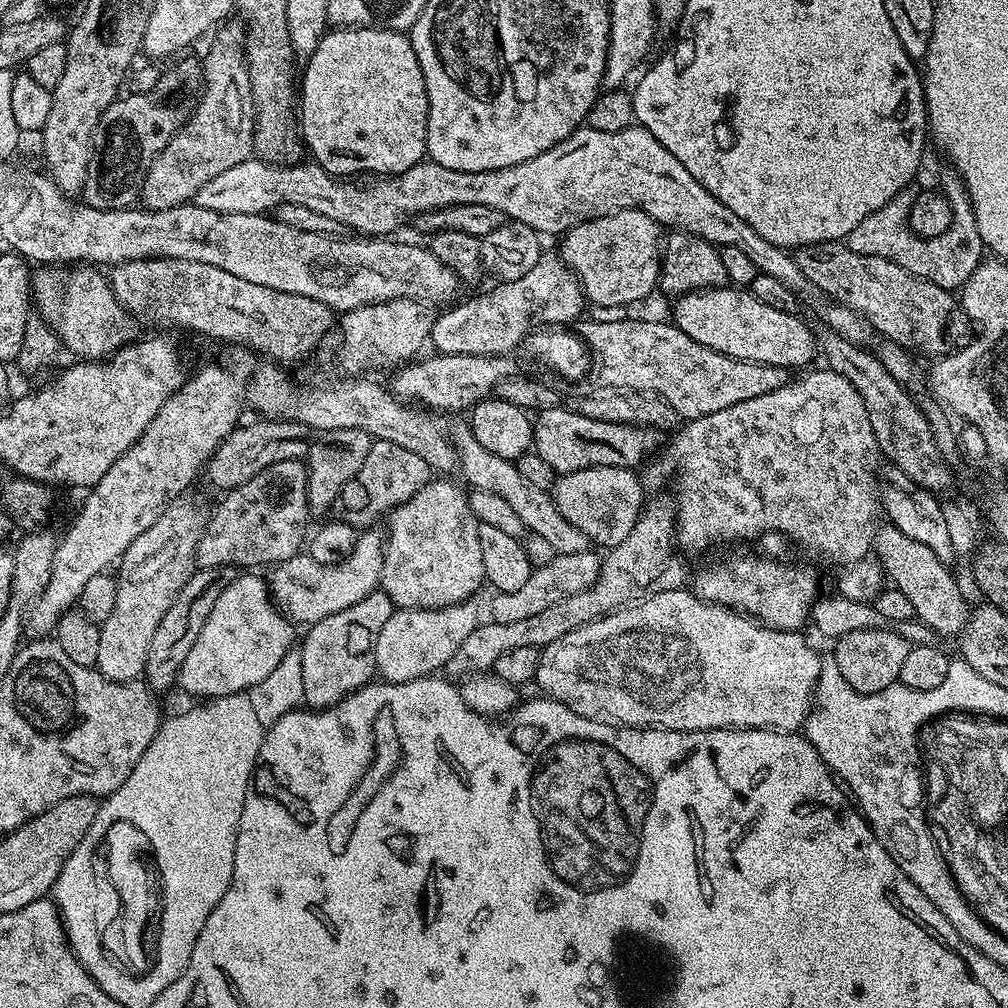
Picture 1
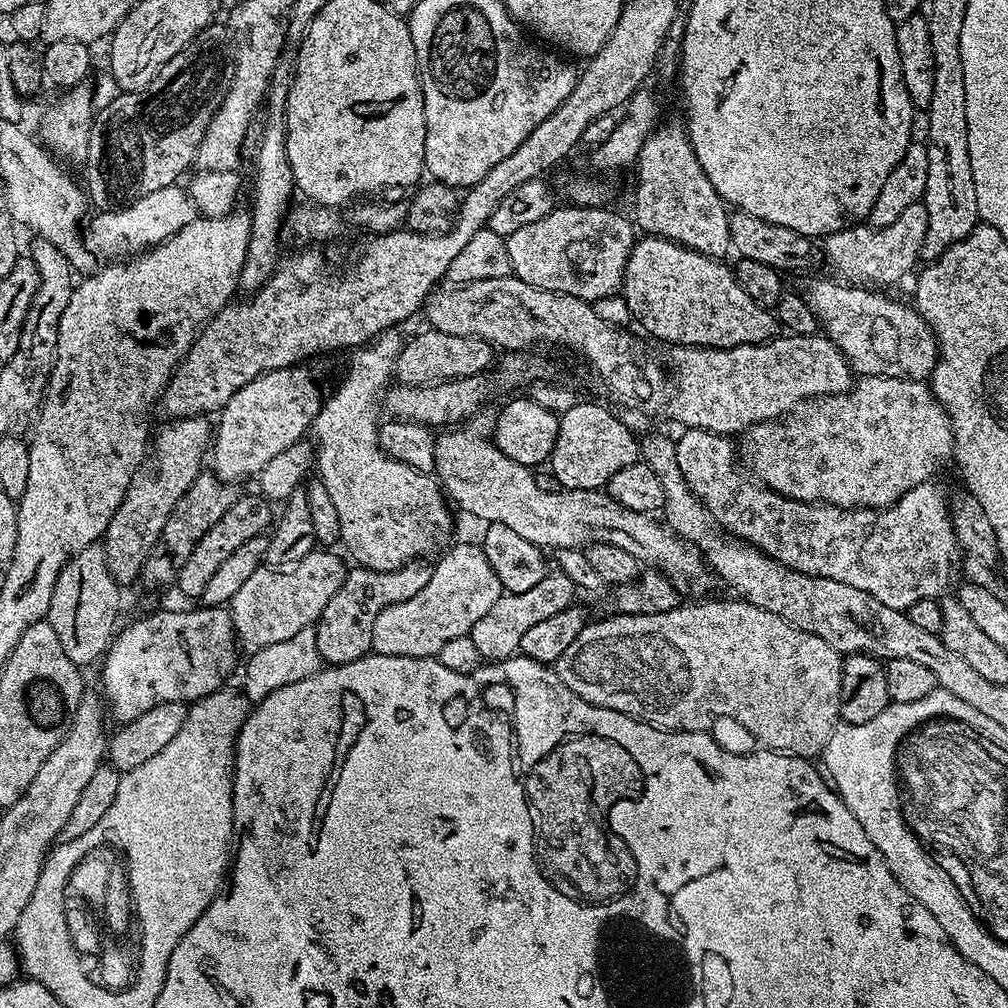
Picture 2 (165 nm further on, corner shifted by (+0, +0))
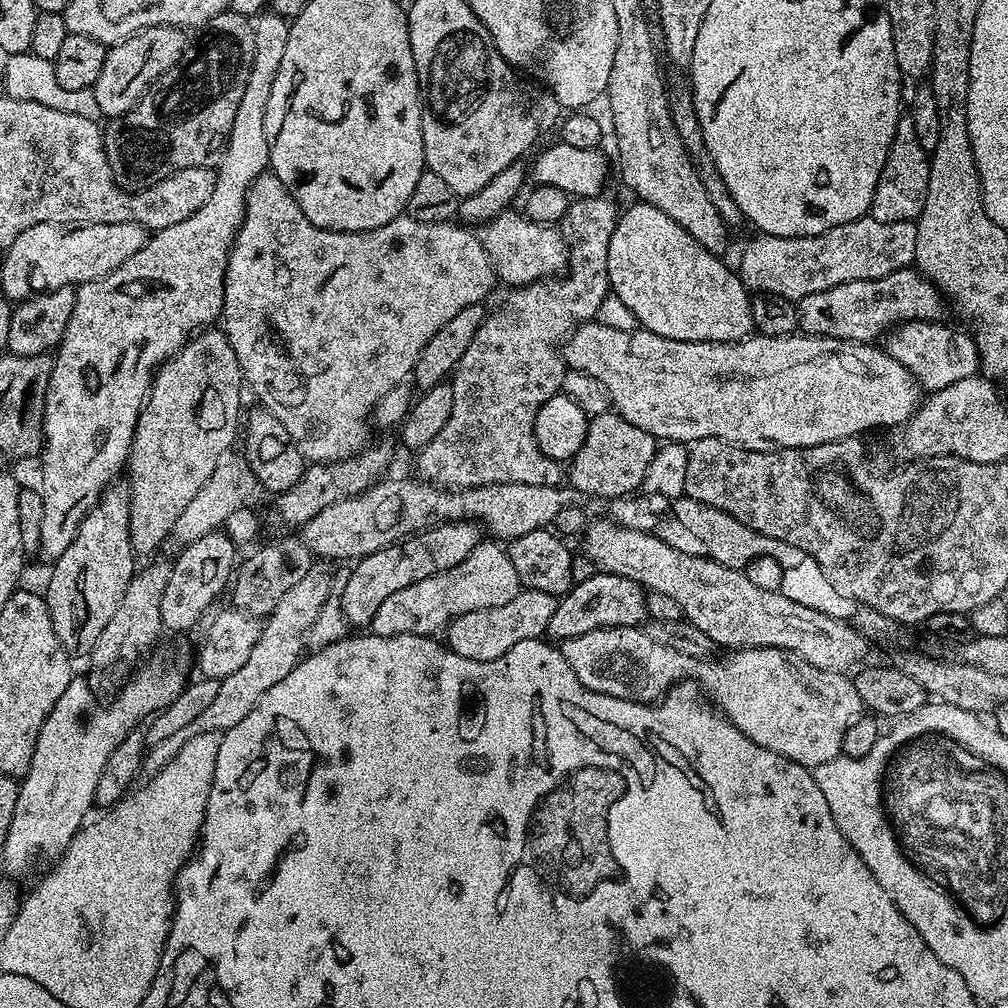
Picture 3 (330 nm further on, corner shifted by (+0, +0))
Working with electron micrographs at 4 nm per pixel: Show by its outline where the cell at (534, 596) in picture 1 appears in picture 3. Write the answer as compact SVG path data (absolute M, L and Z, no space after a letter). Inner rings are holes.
M521 590L510 602L503 606L494 606L486 610L470 610L470 614L462 614L453 620L446 629L447 647L454 654L462 654L462 658L470 658L478 662L490 662L494 658L502 658L506 650L518 646L518 642L541 639L550 626L550 618L556 609L557 597L538 590Z

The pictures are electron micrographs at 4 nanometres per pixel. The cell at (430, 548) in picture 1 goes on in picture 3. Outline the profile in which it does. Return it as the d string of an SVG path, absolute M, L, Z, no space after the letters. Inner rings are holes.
M265 170L250 186L244 221L238 230L236 241L228 252L228 269L224 279L222 331L238 358L243 383L247 387L248 384L252 387L252 392L261 400L257 401L264 411L274 414L274 418L278 418L282 426L286 426L286 434L290 434L290 438L304 455L305 461L344 460L347 456L356 455L369 443L370 417L378 398L382 398L382 394L390 394L390 390L394 390L397 384L407 381L413 375L426 342L430 342L430 338L434 338L434 334L438 334L438 330L442 330L442 326L446 326L446 322L450 322L454 314L466 310L466 306L487 301L492 284L494 285L492 263L486 250L482 250L479 235L471 227L461 226L456 222L442 224L418 222L406 214L401 214L398 218L386 222L386 226L378 226L374 230L331 232L314 226L314 222L305 218L298 202L294 202L286 186L282 186L280 179L271 170Z

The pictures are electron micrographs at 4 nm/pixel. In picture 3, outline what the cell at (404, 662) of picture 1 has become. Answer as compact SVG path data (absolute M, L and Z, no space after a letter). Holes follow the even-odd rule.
M481 542L466 554L466 558L462 558L462 562L458 562L458 566L450 566L450 570L442 570L442 574L422 578L422 582L414 582L414 586L390 594L390 598L378 606L370 632L373 636L432 636L439 628L440 631L447 629L462 614L470 614L470 610L503 606L521 590L518 573L507 551L499 543Z

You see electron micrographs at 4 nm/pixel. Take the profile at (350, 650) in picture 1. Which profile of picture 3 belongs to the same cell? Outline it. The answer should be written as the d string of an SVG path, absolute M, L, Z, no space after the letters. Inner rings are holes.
M455 520L407 536L405 540L388 544L374 554L355 561L351 565L352 573L344 580L344 588L339 589L346 622L353 629L367 629L374 614L378 614L378 606L382 606L390 594L406 590L406 586L414 586L414 582L422 582L422 578L442 574L442 570L450 570L450 566L458 566L458 562L462 562L462 558L466 558L466 554L470 554L470 550L481 542L482 529L479 524L470 520Z

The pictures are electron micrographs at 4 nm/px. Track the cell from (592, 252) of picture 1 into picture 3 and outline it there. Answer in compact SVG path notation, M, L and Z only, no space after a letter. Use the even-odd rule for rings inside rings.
M509 210L499 212L494 219L479 225L478 235L482 250L486 250L492 263L495 279L507 286L519 286L555 278L567 269L570 244L560 230L551 224L536 224L519 211Z

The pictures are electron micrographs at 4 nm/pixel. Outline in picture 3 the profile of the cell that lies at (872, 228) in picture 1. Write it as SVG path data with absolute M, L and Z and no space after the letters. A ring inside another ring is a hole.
M911 114L901 115L894 142L890 142L890 150L886 154L886 166L882 166L882 174L874 190L870 209L872 219L878 222L915 221L924 209L929 182L930 154L924 149L922 142L918 142L918 134L914 134L914 118Z

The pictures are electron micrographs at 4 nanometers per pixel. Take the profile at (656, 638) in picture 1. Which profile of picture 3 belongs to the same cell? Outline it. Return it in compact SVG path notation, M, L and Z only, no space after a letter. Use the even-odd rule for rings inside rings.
M637 626L634 628L599 628L598 630L590 630L590 634L578 634L578 638L570 638L563 641L562 651L566 662L570 662L570 670L574 670L574 674L578 674L578 682L582 682L584 688L594 690L598 694L606 694L614 698L629 700L635 704L654 704L657 700L662 700L665 694L676 684L691 678L695 683L699 684L701 693L711 701L715 711L722 716L727 716L734 726L738 726L738 730L742 730L742 734L746 734L746 738L750 738L750 742L758 742L758 746L762 746L766 750L774 750L774 754L782 754L809 770L818 767L822 762L835 760L841 755L842 738L845 737L846 730L850 730L853 722L865 711L864 703L858 698L858 690L855 683L845 673L815 668L813 664L807 664L799 656L793 656L791 652L783 652L781 648L741 648L725 655L728 656L725 660L716 660L717 658L699 660L698 658L690 658L686 654L678 654L678 650L670 650L670 646L662 646L662 642L654 642L654 638L650 638L645 634L643 627Z

